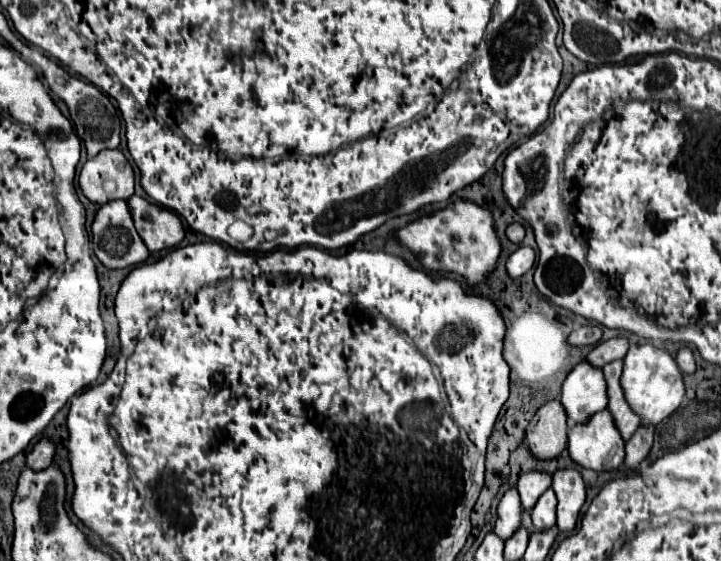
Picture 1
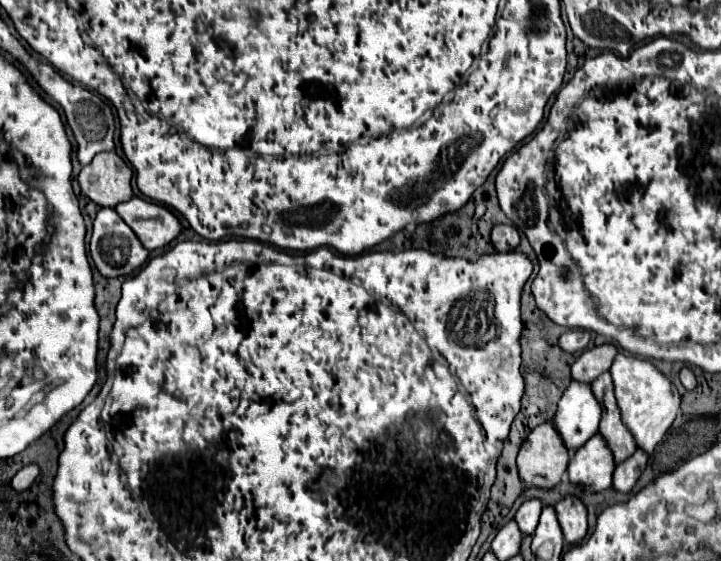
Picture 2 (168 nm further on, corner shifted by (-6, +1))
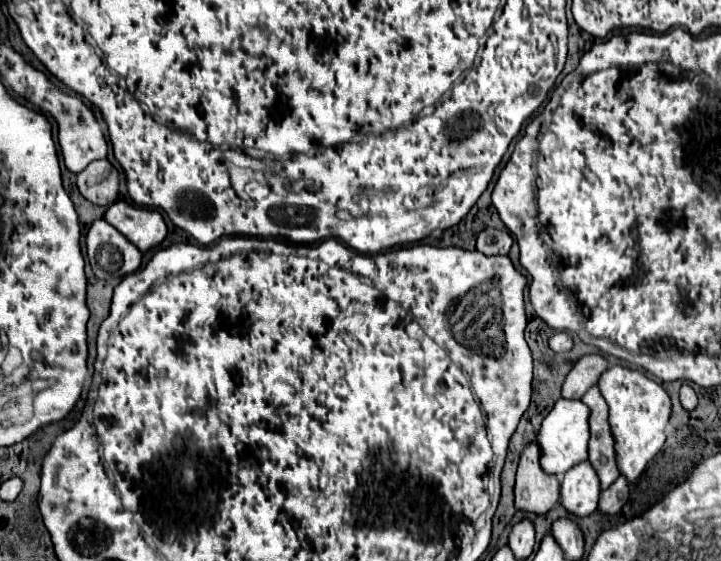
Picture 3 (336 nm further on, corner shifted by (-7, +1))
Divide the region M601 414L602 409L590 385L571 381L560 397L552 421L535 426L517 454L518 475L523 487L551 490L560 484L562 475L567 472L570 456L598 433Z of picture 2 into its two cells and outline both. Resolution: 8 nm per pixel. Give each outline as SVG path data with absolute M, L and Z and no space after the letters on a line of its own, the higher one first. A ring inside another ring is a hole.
M571 381L552 417L552 425L570 456L598 433L601 414L590 385Z
M544 421L534 427L530 435L524 439L519 454L517 454L516 464L518 475L525 489L539 488L551 490L562 481L562 475L567 472L570 455L562 443L552 421Z

